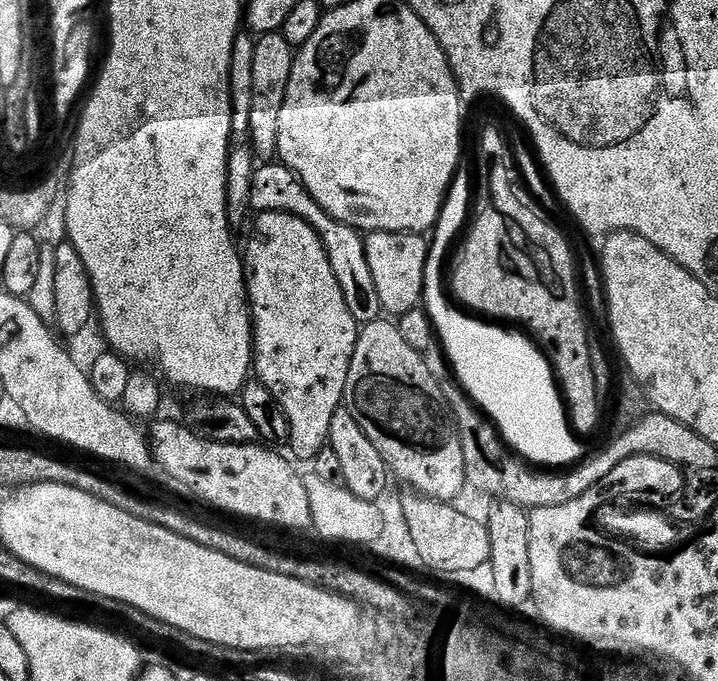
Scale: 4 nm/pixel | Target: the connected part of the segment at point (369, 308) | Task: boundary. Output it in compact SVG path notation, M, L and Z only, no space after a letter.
M264 162L254 174L254 182L250 190L251 211L289 212L302 218L322 238L324 249L328 251L330 266L334 269L334 278L338 278L338 286L342 286L342 298L346 298L346 307L354 314L357 325L363 326L381 319L384 307L378 302L378 286L374 286L374 274L370 274L370 262L366 262L366 246L360 229L346 226L346 222L338 222L338 218L330 218L314 198L310 198L310 190L302 186L298 174L279 162Z

